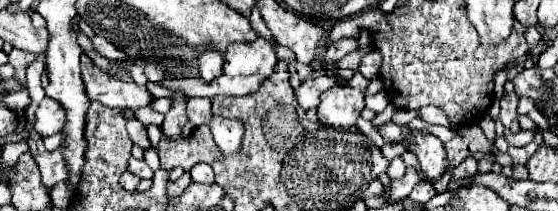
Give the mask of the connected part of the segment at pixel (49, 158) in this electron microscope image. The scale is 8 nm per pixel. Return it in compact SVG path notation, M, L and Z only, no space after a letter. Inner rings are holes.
M32 130L30 134L30 140L28 140L28 146L30 146L30 154L32 158L36 160L38 168L40 168L40 174L42 174L42 182L46 184L46 188L52 188L56 182L62 182L68 178L68 166L66 166L66 160L62 156L64 152L64 146L60 146L58 150L54 152L48 152L42 144L42 138L38 132Z

